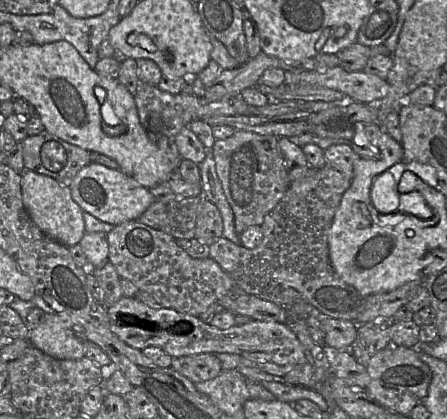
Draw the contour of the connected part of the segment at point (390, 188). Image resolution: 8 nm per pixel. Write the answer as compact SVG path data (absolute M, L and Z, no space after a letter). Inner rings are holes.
M399 162L377 175L373 180L370 199L379 212L393 212L399 205L400 194L398 193L397 187L404 170L404 162Z

